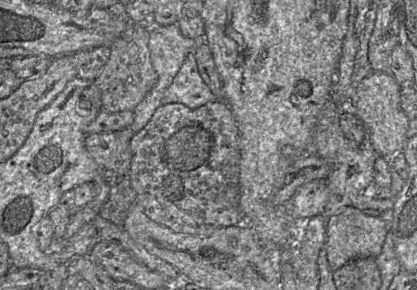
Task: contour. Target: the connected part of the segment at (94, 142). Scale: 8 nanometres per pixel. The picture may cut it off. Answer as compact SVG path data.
M130 128L105 133L91 133L85 138L85 148L93 160L103 168L103 177L114 185L121 178L129 178L132 152L130 141L135 134Z

